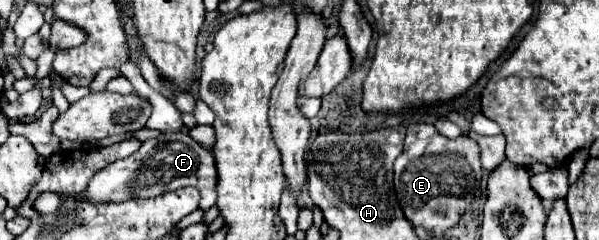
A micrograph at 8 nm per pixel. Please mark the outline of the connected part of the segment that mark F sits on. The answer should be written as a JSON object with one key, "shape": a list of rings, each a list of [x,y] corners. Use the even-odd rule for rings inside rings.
{"shape":[[[173,133],[173,135],[161,135],[145,141],[141,149],[125,159],[119,159],[111,165],[107,165],[103,171],[99,171],[91,183],[87,185],[85,201],[93,203],[119,203],[127,199],[139,199],[139,197],[151,197],[151,195],[133,195],[135,187],[149,187],[163,183],[165,191],[175,191],[187,185],[193,185],[201,191],[203,197],[203,211],[215,205],[215,159],[213,153],[199,147],[187,133]]]}

